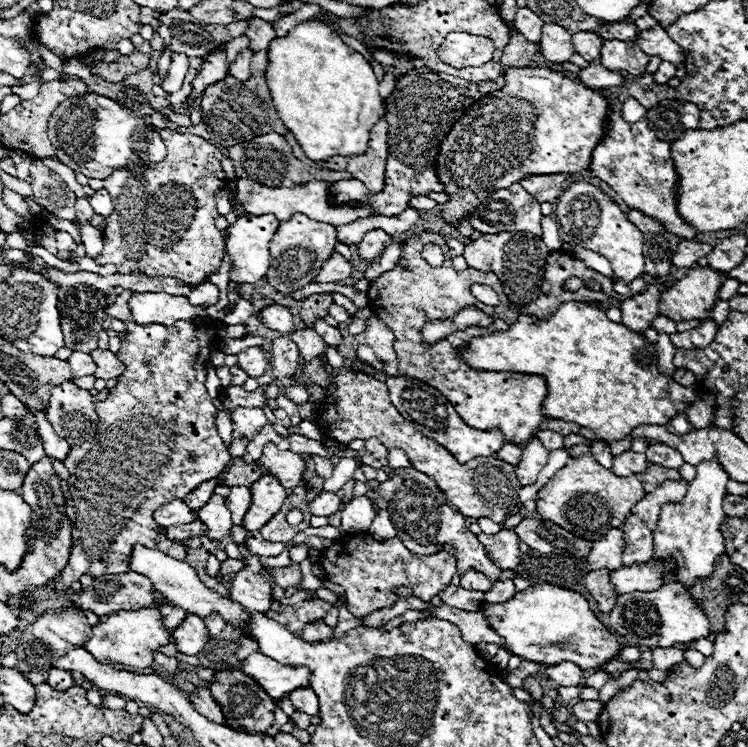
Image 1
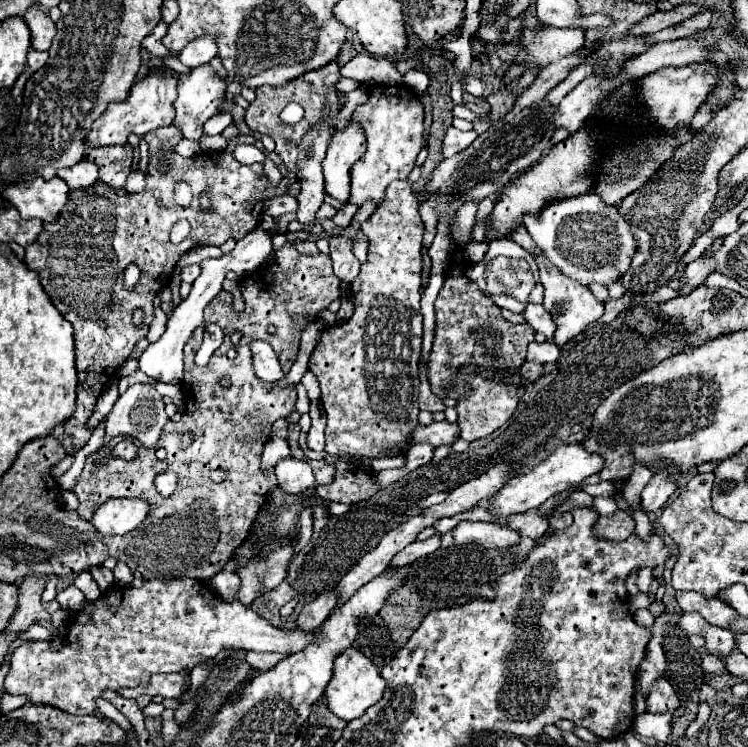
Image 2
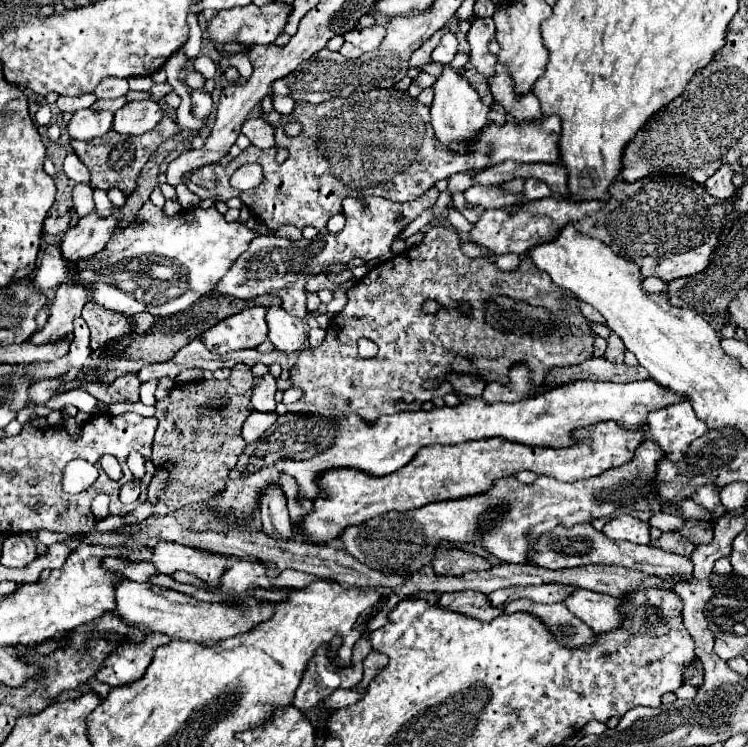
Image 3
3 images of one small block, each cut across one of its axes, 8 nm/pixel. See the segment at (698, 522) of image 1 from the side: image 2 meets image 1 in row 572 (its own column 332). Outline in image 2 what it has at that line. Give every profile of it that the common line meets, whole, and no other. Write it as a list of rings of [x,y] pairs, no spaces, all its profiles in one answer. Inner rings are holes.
[[[348,648],[334,662],[334,676],[326,688],[326,698],[328,698],[330,710],[338,718],[350,722],[360,718],[370,706],[374,706],[382,698],[384,688],[386,688],[386,682],[380,676],[380,670],[372,664],[372,660],[366,658],[358,648]]]

